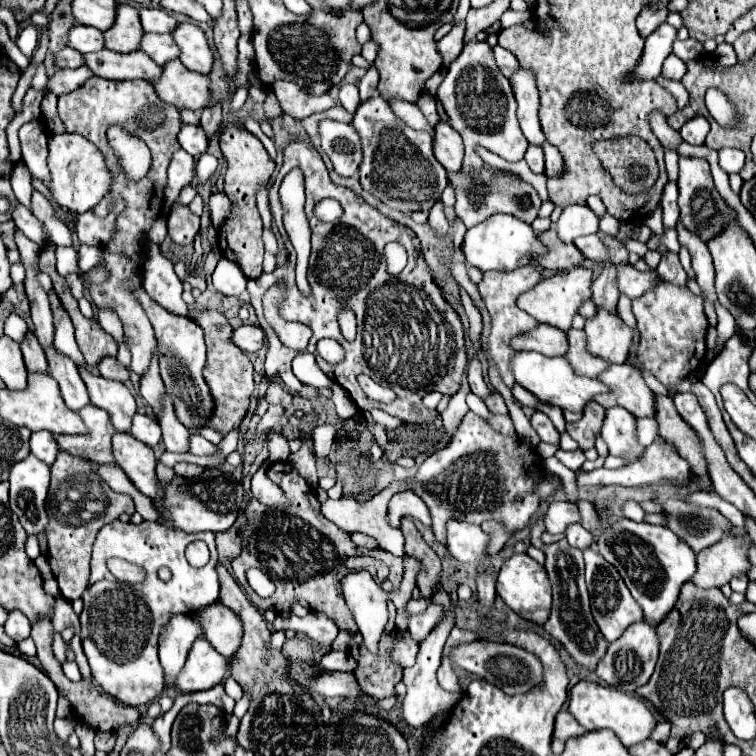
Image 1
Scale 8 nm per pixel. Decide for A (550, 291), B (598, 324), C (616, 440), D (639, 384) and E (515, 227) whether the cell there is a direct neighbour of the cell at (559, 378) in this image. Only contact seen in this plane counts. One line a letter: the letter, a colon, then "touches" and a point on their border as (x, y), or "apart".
A: apart
B: apart
C: apart
D: touches (602, 392)
E: apart

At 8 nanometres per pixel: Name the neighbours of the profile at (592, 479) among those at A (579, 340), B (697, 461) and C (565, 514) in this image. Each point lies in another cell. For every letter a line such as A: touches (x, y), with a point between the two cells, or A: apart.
A: apart
B: touches (677, 450)
C: apart

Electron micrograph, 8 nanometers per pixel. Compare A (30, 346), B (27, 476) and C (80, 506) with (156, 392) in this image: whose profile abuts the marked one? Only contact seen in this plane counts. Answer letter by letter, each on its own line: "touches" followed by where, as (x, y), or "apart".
A: apart
B: apart
C: apart

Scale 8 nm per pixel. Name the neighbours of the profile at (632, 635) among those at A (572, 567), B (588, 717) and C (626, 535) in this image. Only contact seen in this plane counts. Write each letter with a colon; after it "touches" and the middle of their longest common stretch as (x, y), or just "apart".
A: touches (601, 657)
B: touches (615, 687)
C: touches (649, 621)

